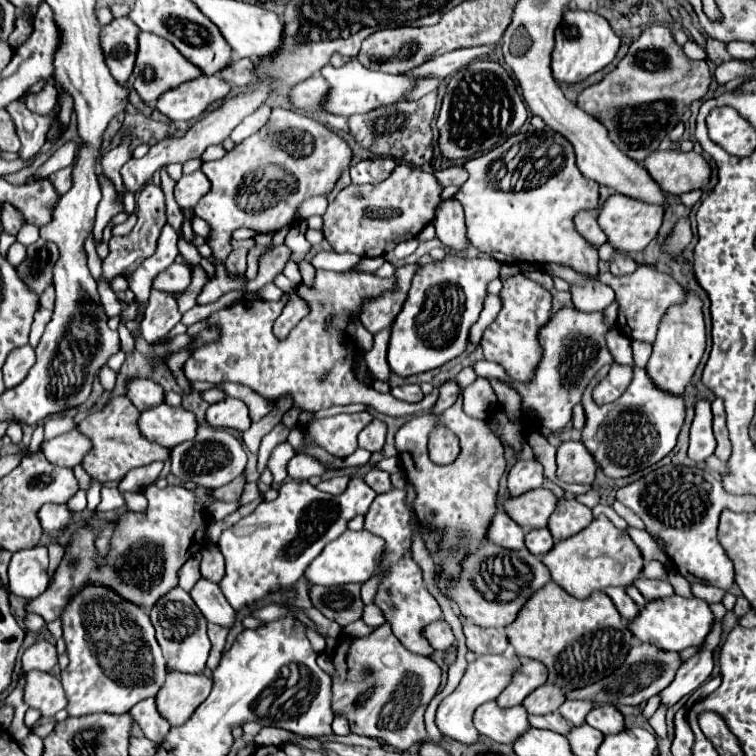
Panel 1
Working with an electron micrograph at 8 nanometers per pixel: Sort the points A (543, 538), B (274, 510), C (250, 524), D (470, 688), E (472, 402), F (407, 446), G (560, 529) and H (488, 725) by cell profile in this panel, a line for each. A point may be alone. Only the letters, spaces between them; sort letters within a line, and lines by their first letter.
A
B C
D
E
F
G
H

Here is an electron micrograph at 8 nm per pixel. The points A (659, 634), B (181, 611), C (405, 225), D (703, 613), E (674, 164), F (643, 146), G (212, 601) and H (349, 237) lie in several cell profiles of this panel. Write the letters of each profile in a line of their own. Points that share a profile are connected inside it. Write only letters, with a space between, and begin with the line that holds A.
A D
B
C H
E
F
G

